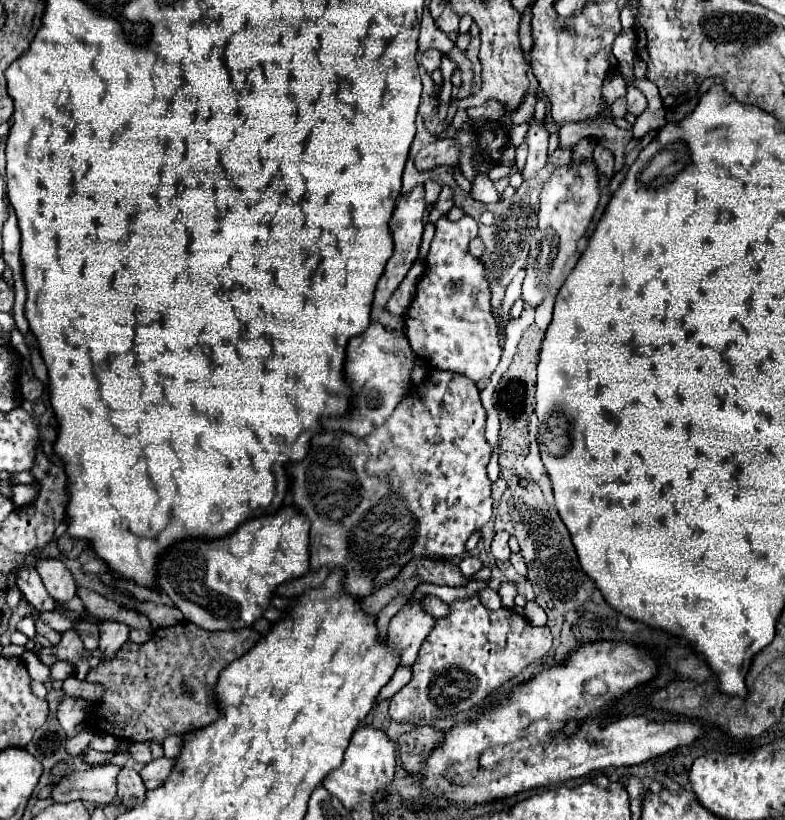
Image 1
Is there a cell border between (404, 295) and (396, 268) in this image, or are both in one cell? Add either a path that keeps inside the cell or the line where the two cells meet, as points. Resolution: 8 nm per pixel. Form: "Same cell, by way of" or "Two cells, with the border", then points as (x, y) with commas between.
Two cells, with the border (403, 317), (387, 312), (385, 305), (418, 259)

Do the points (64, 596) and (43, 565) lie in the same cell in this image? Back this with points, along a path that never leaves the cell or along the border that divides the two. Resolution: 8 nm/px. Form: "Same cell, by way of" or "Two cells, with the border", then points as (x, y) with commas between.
Same cell, by way of (62, 588)

